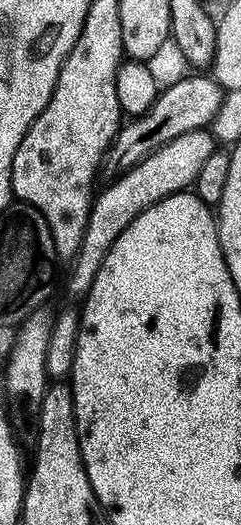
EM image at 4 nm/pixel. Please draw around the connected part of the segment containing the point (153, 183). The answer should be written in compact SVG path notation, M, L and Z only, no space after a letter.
M195 129L186 131L186 135L178 135L178 139L170 139L170 143L158 147L133 169L126 170L122 176L108 183L104 190L103 188L99 190L98 196L92 202L80 253L70 267L72 269L72 274L68 277L70 292L87 294L88 288L94 283L94 275L98 275L104 262L105 246L113 245L118 235L122 235L125 227L134 223L134 219L142 215L142 211L154 207L154 203L170 195L183 193L189 187L195 186L198 171L202 171L206 159L210 159L210 155L218 149L215 139L210 134L208 129Z

